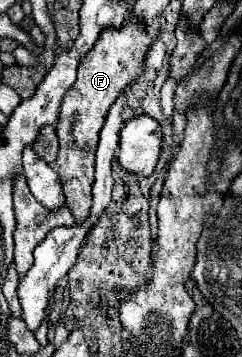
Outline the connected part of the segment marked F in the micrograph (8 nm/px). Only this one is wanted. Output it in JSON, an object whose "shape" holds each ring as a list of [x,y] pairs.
{"shape":[[[127,19],[121,29],[107,29],[97,39],[95,47],[81,59],[77,81],[65,93],[59,121],[55,125],[59,137],[57,173],[65,193],[65,203],[71,209],[75,223],[83,223],[91,211],[91,183],[95,169],[95,147],[99,131],[105,123],[105,115],[113,101],[123,93],[143,71],[143,55],[151,47],[153,39],[147,35],[145,27],[135,19]]]}

